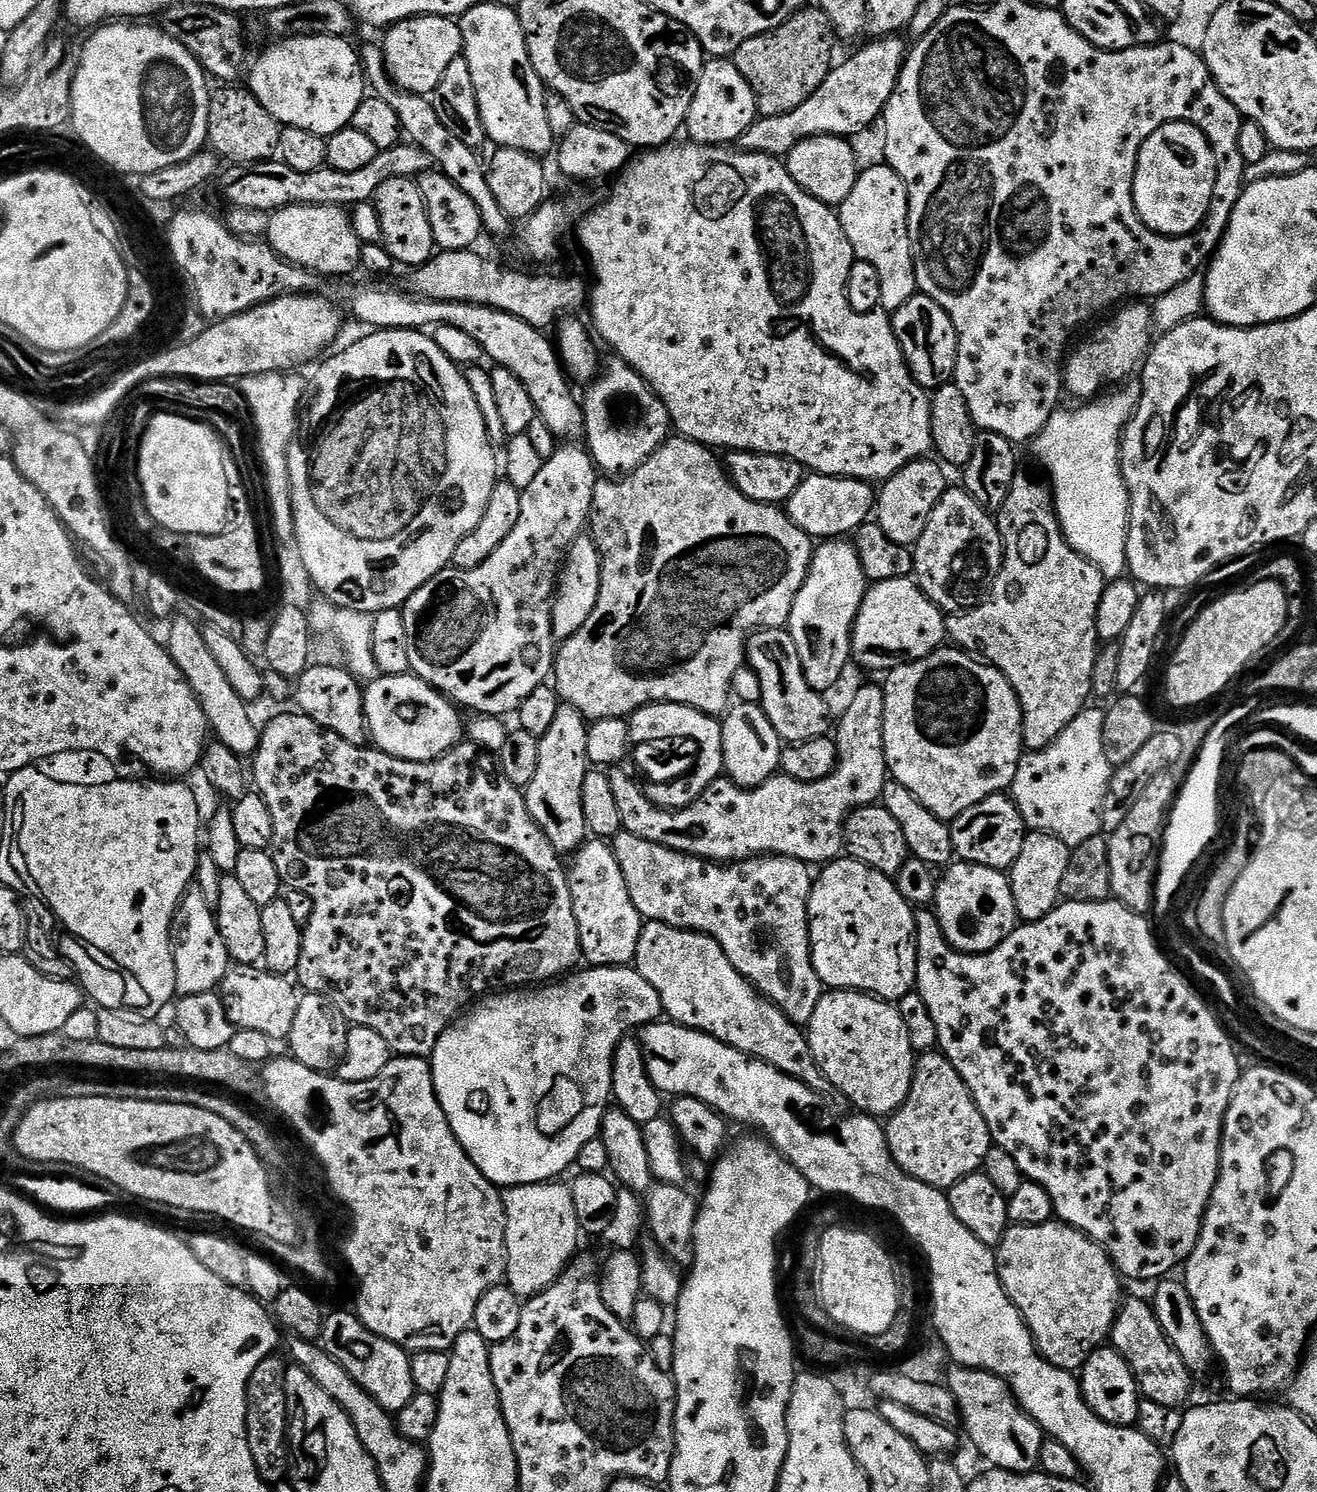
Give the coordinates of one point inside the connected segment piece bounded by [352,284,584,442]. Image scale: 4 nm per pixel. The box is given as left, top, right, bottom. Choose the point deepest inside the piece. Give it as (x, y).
(512, 344)

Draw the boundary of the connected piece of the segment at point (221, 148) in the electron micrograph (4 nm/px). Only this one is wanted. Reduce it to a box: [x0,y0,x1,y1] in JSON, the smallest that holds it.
[208,87,282,166]

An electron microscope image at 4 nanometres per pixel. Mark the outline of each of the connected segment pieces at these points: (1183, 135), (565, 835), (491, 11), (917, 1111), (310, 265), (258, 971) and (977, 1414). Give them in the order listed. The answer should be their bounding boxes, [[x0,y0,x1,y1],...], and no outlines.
[[1134,121,1215,236],[526,737,590,854],[458,2,554,158],[887,1050,994,1190],[270,204,361,276],[218,964,301,1042],[946,1366,1046,1474]]

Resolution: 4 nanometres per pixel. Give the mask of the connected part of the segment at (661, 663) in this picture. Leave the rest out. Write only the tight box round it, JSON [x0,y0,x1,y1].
[554,438,813,722]

